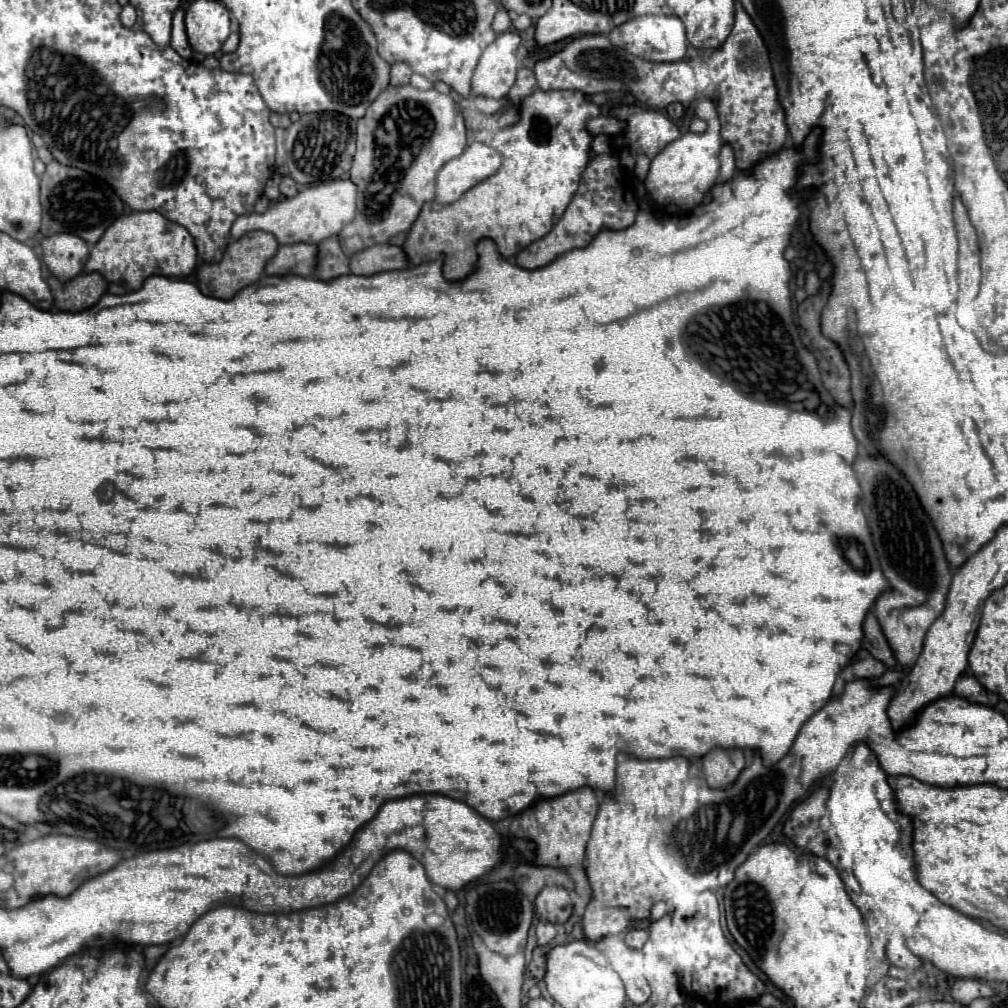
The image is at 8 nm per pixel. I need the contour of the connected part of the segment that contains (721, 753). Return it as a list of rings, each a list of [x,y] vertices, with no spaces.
[[[714,747],[700,761],[702,761],[702,773],[708,785],[714,789],[734,783],[746,765],[742,749],[722,749],[722,747]]]

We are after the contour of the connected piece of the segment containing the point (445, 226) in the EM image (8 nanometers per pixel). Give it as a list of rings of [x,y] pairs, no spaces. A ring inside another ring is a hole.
[[[536,87],[528,97],[522,99],[518,115],[520,119],[516,125],[500,129],[490,141],[490,145],[502,157],[502,167],[492,177],[468,189],[456,203],[438,205],[432,201],[422,207],[422,213],[412,225],[404,243],[404,251],[410,257],[412,265],[436,261],[438,255],[446,255],[444,277],[450,281],[458,281],[474,271],[478,259],[476,241],[490,237],[496,241],[498,251],[506,259],[512,259],[518,251],[528,247],[532,241],[544,237],[558,223],[578,189],[582,171],[590,161],[592,135],[588,133],[586,123],[592,117],[600,115],[600,107],[586,101],[586,93],[582,91],[542,91],[540,87]]]

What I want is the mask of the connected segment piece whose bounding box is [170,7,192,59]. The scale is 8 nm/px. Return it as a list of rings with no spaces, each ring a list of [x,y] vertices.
[[[178,7],[174,13],[174,23],[172,23],[172,41],[170,47],[184,59],[192,57],[192,47],[186,39],[186,27],[184,27],[184,9]]]

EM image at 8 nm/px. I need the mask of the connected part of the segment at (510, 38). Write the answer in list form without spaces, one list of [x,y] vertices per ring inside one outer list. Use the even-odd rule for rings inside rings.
[[[506,31],[496,37],[496,41],[486,47],[482,53],[478,67],[472,77],[472,97],[494,97],[500,99],[508,95],[510,87],[516,81],[518,57],[516,47],[520,45],[520,37],[514,31]]]

